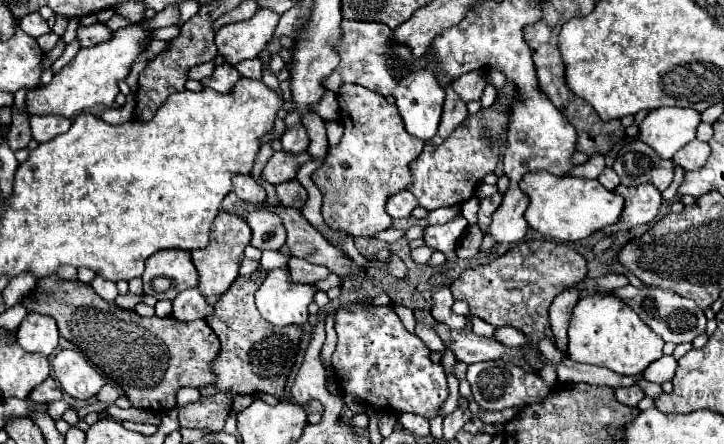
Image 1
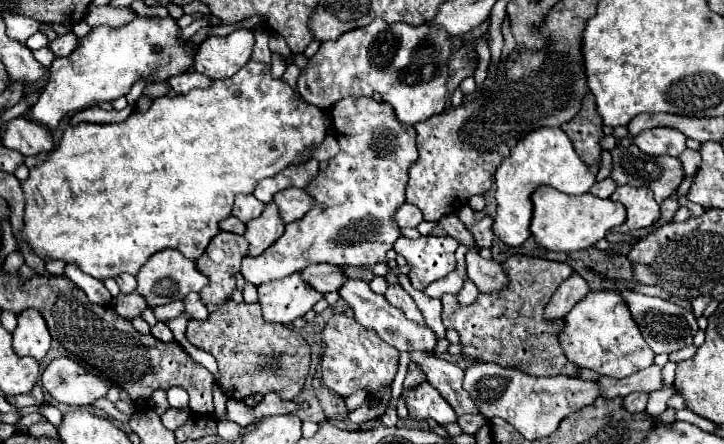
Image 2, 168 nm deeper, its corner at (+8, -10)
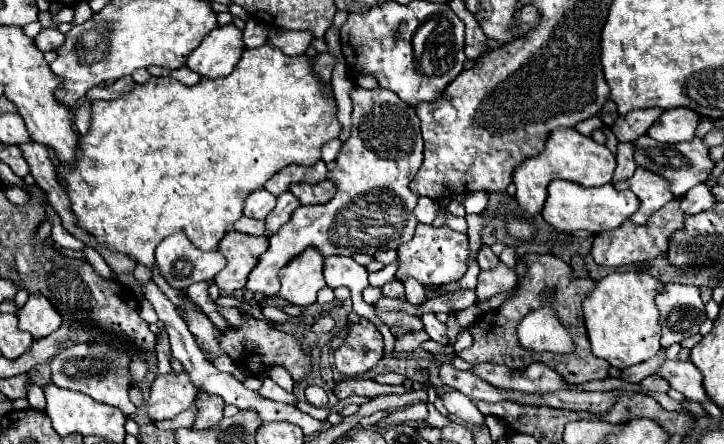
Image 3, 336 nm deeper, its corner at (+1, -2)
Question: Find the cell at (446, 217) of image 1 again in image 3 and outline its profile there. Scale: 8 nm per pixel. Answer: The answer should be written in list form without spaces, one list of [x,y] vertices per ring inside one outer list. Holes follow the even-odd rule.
[[[483,244],[481,250],[479,250],[479,256],[477,256],[477,262],[479,262],[481,270],[493,270],[493,268],[499,264],[499,258],[491,252],[489,246]]]

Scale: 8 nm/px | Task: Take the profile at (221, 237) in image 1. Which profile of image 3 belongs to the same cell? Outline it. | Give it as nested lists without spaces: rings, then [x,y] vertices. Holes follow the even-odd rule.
[[[227,232],[219,242],[217,250],[227,258],[227,266],[215,276],[215,284],[221,292],[233,294],[239,288],[245,288],[249,272],[257,266],[259,256],[267,250],[267,236],[251,236],[241,232]]]

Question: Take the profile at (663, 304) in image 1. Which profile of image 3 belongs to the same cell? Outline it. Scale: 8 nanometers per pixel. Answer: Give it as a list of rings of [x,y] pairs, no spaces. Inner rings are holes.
[[[667,284],[665,292],[657,296],[657,308],[661,312],[661,346],[671,346],[675,342],[681,342],[687,336],[693,336],[699,332],[701,322],[705,316],[705,304],[699,296],[697,286],[683,286],[683,284]]]

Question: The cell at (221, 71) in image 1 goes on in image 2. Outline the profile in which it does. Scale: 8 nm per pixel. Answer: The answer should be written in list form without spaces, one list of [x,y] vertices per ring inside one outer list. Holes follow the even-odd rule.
[[[184,72],[184,74],[178,74],[178,76],[170,78],[168,84],[172,86],[172,90],[176,94],[186,94],[192,88],[208,88],[212,84],[212,80],[208,76],[204,76],[204,74],[198,74],[198,72],[192,72],[192,74]]]

